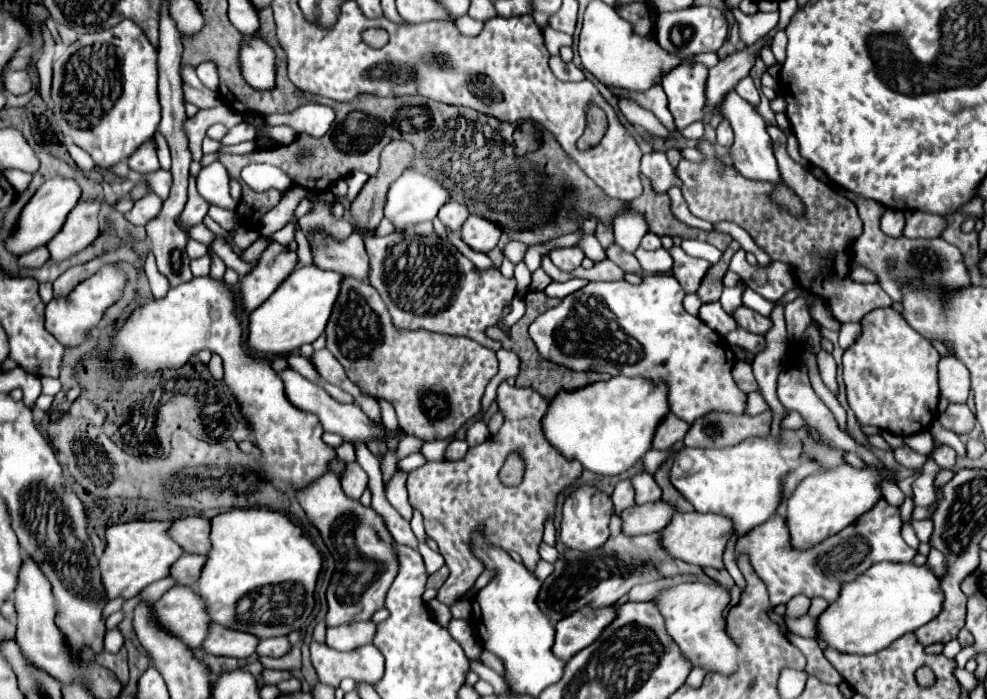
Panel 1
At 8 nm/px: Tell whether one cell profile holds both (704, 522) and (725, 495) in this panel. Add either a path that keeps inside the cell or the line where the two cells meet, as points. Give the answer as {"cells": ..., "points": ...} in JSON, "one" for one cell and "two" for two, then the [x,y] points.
{"cells":"two","points":[[695,510],[700,513],[717,513],[718,515],[729,517],[729,520],[733,521],[734,534],[723,556],[725,568]]}

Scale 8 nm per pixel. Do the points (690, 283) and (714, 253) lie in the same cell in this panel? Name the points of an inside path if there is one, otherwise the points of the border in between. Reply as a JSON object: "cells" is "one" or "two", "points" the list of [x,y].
{"cells":"two","points":[[681,246],[683,251],[685,251],[687,255],[690,255],[691,257],[697,257],[698,259],[705,259],[705,261],[709,261],[711,265]]}

